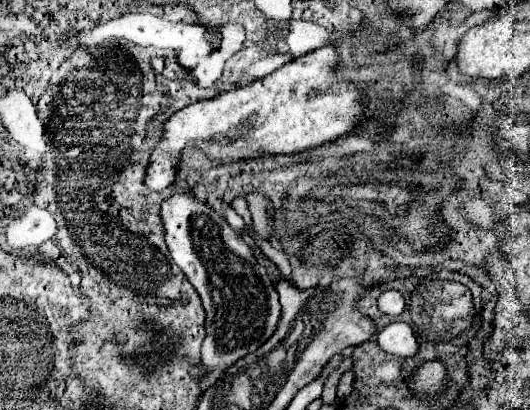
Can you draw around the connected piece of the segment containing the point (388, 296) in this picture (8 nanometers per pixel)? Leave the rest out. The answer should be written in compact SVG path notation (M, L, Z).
M384 291L378 297L378 307L386 315L400 315L404 311L404 297L400 291Z

